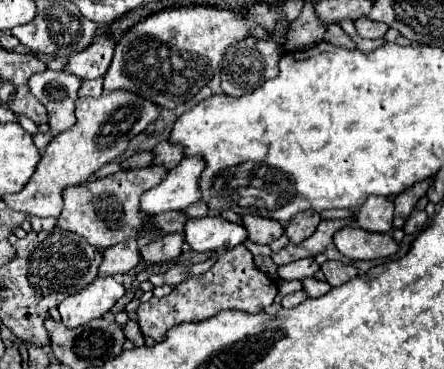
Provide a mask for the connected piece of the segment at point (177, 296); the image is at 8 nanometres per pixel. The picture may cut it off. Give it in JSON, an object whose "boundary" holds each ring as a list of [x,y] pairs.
{"boundary":[[[239,244],[221,254],[221,258],[205,274],[177,284],[169,296],[161,300],[155,300],[153,296],[149,302],[139,304],[139,326],[145,336],[153,338],[155,342],[161,342],[165,340],[167,330],[171,330],[173,326],[183,322],[207,320],[219,314],[221,310],[243,310],[249,314],[263,312],[265,306],[273,304],[277,292],[277,282],[257,270],[257,266],[253,264],[253,254],[243,244]]]}

